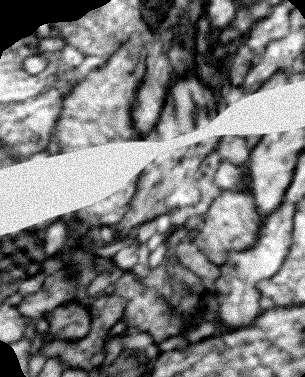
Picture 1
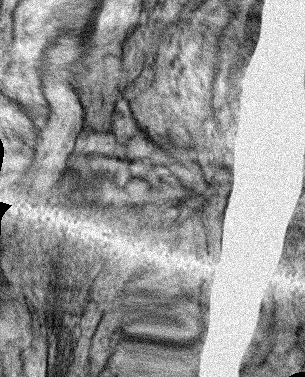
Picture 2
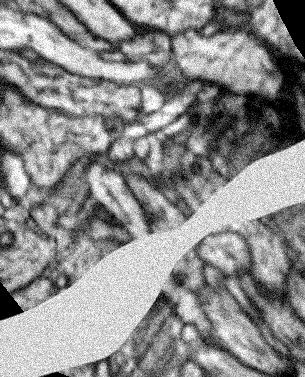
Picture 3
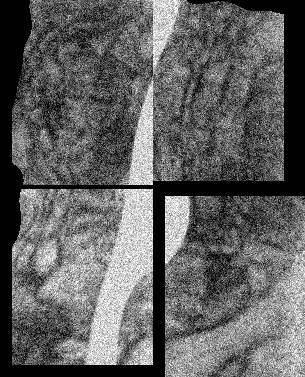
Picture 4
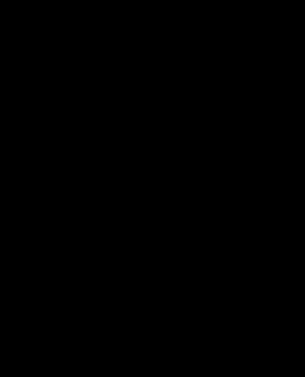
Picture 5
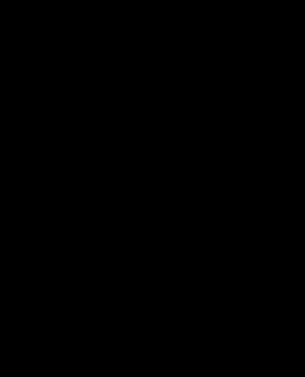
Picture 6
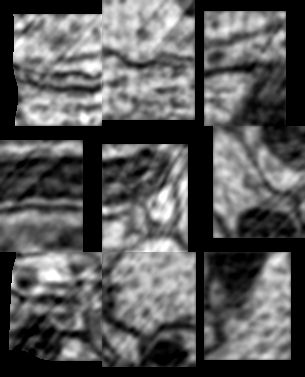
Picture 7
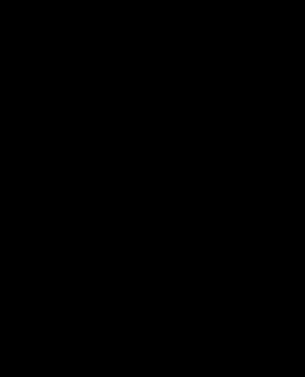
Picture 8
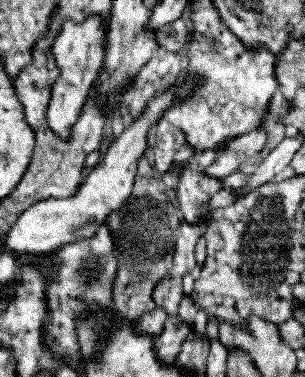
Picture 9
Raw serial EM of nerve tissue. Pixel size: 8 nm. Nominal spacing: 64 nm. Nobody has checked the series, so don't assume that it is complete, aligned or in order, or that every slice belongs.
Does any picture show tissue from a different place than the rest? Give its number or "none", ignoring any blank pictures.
7

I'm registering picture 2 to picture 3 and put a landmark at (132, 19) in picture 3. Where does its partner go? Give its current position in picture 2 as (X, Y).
(83, 18)

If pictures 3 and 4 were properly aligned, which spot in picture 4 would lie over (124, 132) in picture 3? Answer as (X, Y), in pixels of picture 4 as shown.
(222, 249)

